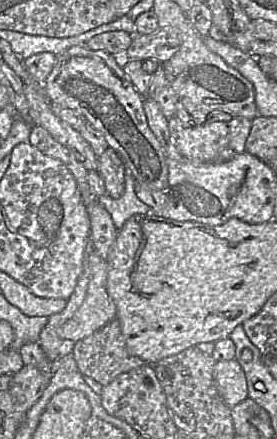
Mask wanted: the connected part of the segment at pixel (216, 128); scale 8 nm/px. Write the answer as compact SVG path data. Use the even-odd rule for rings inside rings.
M176 117L168 118L168 128L173 144L181 155L196 164L222 163L245 152L245 143L252 121L233 117L230 121L205 123L196 127L184 127Z

